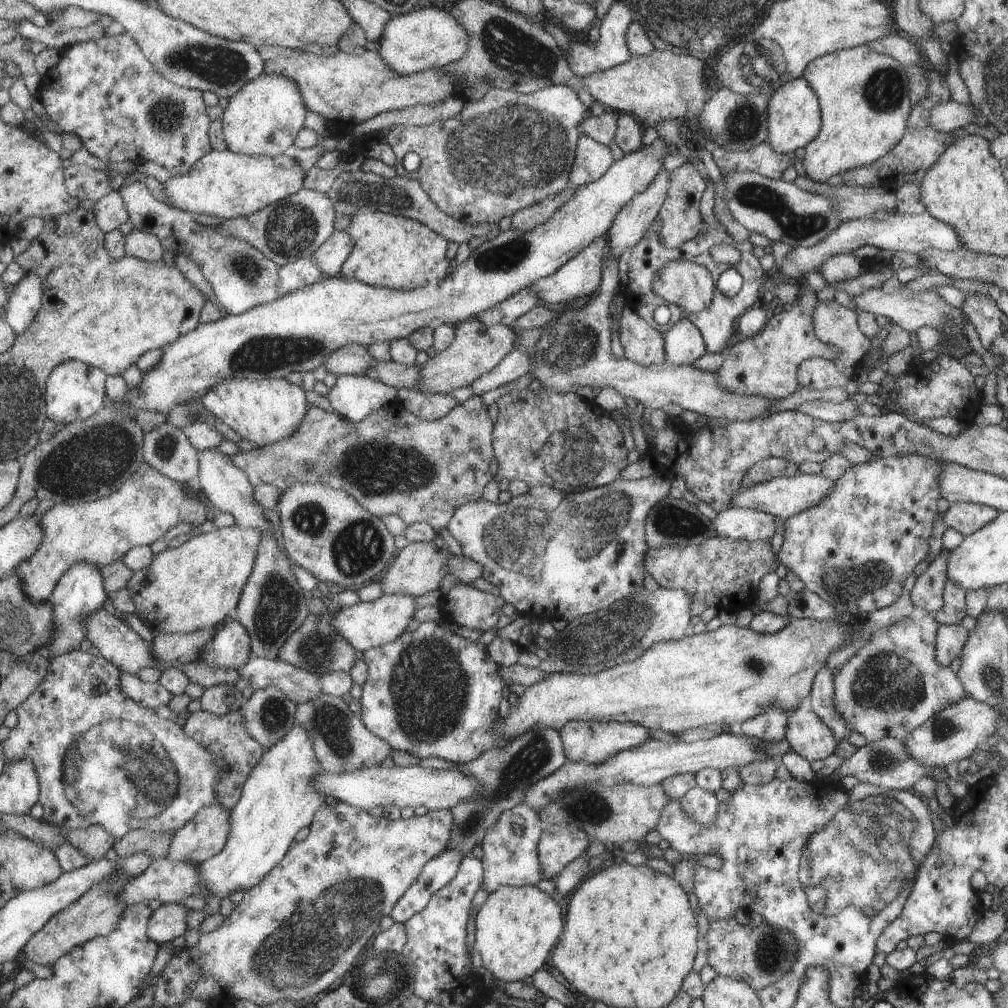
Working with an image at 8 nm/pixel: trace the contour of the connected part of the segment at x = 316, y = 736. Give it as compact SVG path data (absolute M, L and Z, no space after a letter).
M320 693L317 698L295 705L294 724L307 730L321 769L327 773L353 773L379 765L391 755L387 741L377 739L363 722L353 716L341 697Z

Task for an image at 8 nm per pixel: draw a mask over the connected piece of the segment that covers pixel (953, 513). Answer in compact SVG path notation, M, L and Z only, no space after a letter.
M951 503L948 510L941 515L946 527L957 530L962 536L972 535L979 528L992 523L999 515L996 509L976 503Z

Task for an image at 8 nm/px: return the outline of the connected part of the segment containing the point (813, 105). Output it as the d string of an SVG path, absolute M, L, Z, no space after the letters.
M803 78L789 80L769 98L768 144L775 153L787 154L805 147L819 135L819 98Z

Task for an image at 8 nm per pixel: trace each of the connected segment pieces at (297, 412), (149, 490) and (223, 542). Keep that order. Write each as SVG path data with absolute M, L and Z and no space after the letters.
M284 379L221 380L221 384L209 388L198 400L241 440L253 442L255 449L293 436L305 416L303 390Z
M141 464L140 470L136 472L132 480L107 498L77 505L66 503L54 505L41 518L41 526L44 529L44 540L41 540L41 547L37 548L37 552L33 554L32 558L25 560L25 563L16 569L16 573L23 581L25 596L33 604L49 603L57 584L65 576L65 572L69 572L75 564L89 562L102 569L123 561L129 550L135 546L151 545L177 523L187 523L195 529L199 528L204 522L205 508L206 504L201 504L189 492L185 496L185 488L181 488L181 484L161 475L147 464Z
M213 527L207 533L195 533L179 547L167 547L159 554L153 554L149 566L136 571L127 587L133 598L133 614L155 636L167 634L191 634L210 627L216 627L228 618L229 610L236 608L243 594L244 585L255 567L260 533L253 528Z

